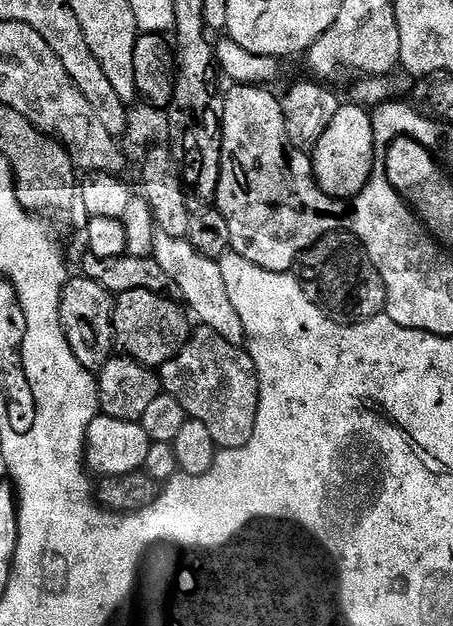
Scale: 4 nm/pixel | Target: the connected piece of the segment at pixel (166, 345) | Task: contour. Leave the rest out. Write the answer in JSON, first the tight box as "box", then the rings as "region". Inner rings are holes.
{"box":[113,290,191,370],"region":[[[129,290],[118,293],[114,297],[115,309],[113,310],[113,330],[115,331],[114,347],[120,353],[137,362],[141,362],[146,368],[159,370],[163,364],[169,362],[179,351],[187,347],[191,336],[191,324],[187,321],[189,312],[178,299],[170,300],[170,295],[162,292],[150,292],[149,290]]]}

